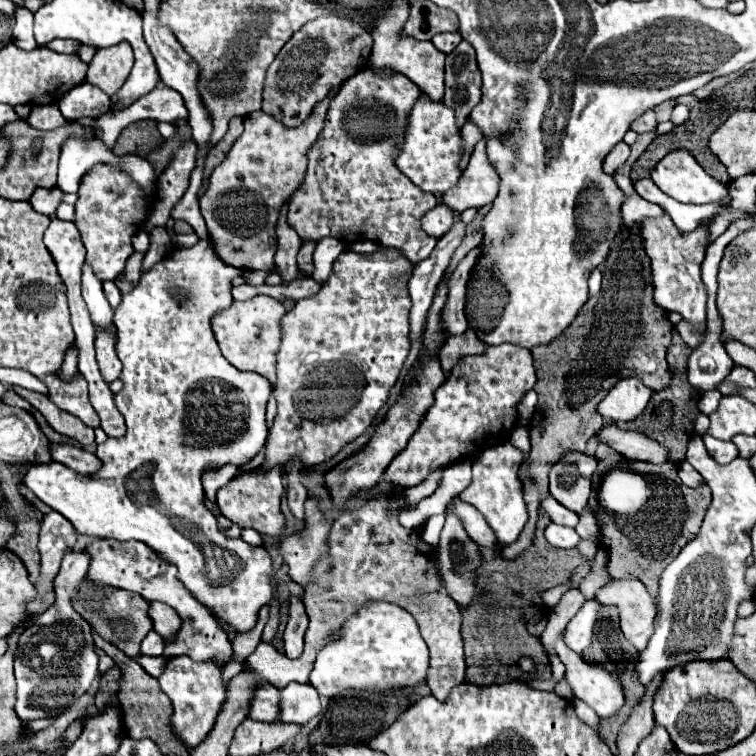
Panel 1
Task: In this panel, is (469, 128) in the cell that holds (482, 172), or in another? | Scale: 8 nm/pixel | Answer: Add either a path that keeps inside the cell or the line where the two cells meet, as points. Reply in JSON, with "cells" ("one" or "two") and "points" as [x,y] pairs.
{"cells":"two","points":[[463,171],[466,170],[466,168],[468,167],[471,155],[474,153],[474,148],[478,145],[478,142],[481,139],[483,139]]}

